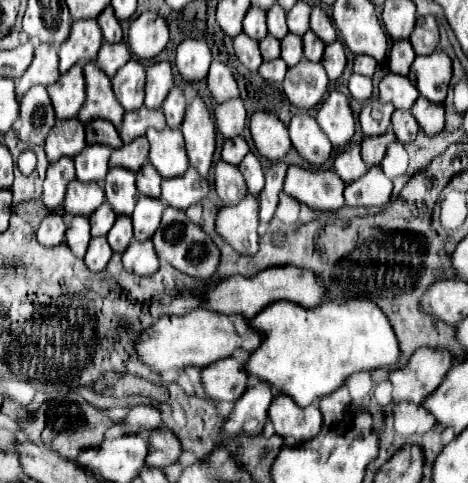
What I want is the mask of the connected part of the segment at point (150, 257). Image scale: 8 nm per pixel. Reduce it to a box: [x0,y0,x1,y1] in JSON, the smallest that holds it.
[122,240,160,276]

